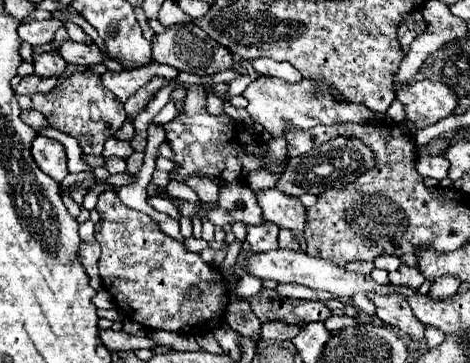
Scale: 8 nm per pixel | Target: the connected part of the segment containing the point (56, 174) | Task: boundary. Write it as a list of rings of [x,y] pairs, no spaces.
[[[38,135],[34,139],[34,145],[32,145],[32,155],[34,155],[36,165],[46,175],[50,175],[54,181],[62,183],[62,179],[68,175],[66,151],[64,151],[64,147],[58,141]]]

